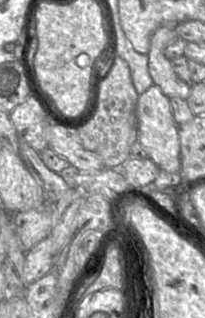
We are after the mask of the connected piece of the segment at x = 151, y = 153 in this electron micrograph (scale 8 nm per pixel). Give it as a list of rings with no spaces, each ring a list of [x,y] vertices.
[[[154,84],[139,95],[137,101],[137,127],[137,141],[147,152],[148,157],[160,170],[179,174],[181,169],[179,125],[173,117],[170,98]]]

